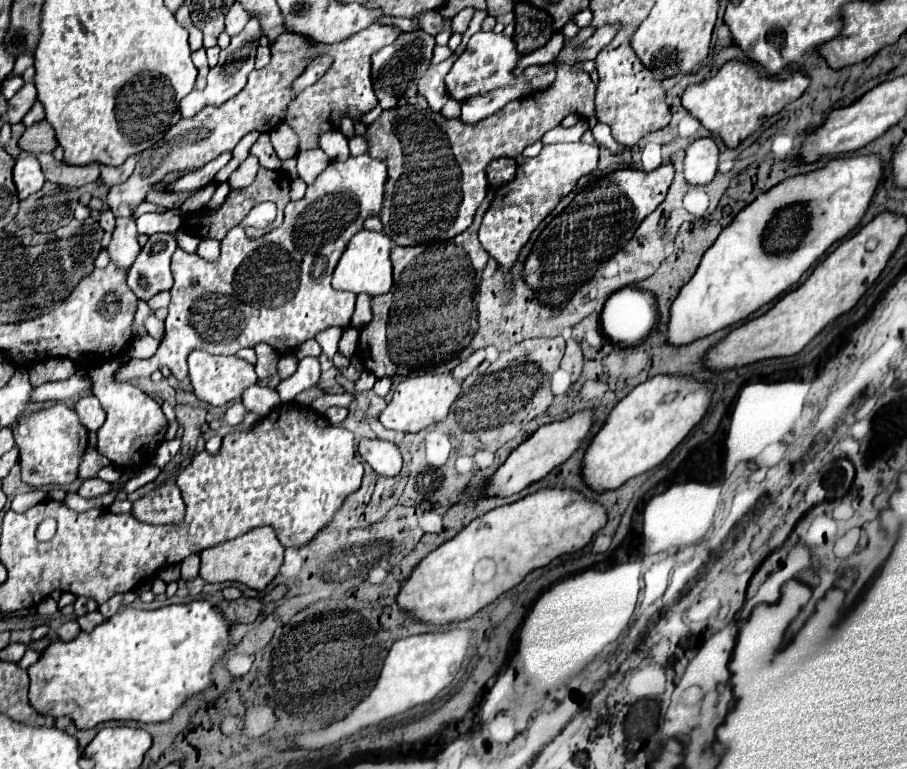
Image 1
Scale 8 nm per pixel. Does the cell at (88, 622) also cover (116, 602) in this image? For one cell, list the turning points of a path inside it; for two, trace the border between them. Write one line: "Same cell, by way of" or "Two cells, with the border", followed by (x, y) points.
Two cells, with the border (97, 610), (105, 617), (105, 619)

